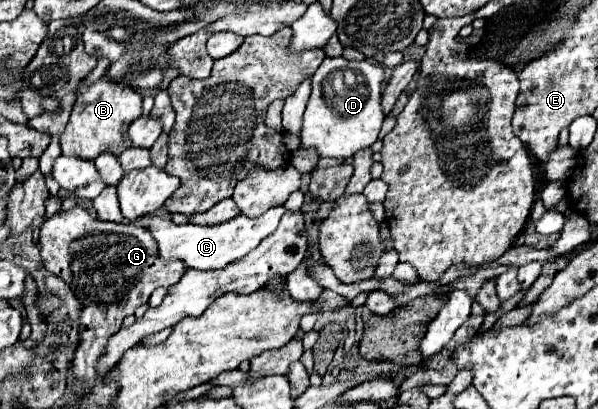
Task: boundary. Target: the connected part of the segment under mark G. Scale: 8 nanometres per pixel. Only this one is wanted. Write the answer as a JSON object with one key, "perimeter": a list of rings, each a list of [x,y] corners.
{"perimeter":[[[75,206],[71,210],[63,210],[53,214],[51,218],[45,220],[41,226],[41,236],[39,236],[39,250],[45,268],[63,278],[77,298],[83,302],[83,312],[81,312],[81,342],[75,352],[73,360],[73,390],[75,392],[85,392],[93,380],[95,380],[95,364],[101,358],[109,338],[119,332],[123,318],[133,314],[137,306],[147,304],[151,292],[159,286],[173,286],[179,282],[179,278],[185,274],[185,264],[183,262],[165,262],[159,258],[157,244],[153,242],[149,230],[143,230],[141,226],[133,222],[103,222],[103,220],[93,220],[93,216],[83,208]]]}

